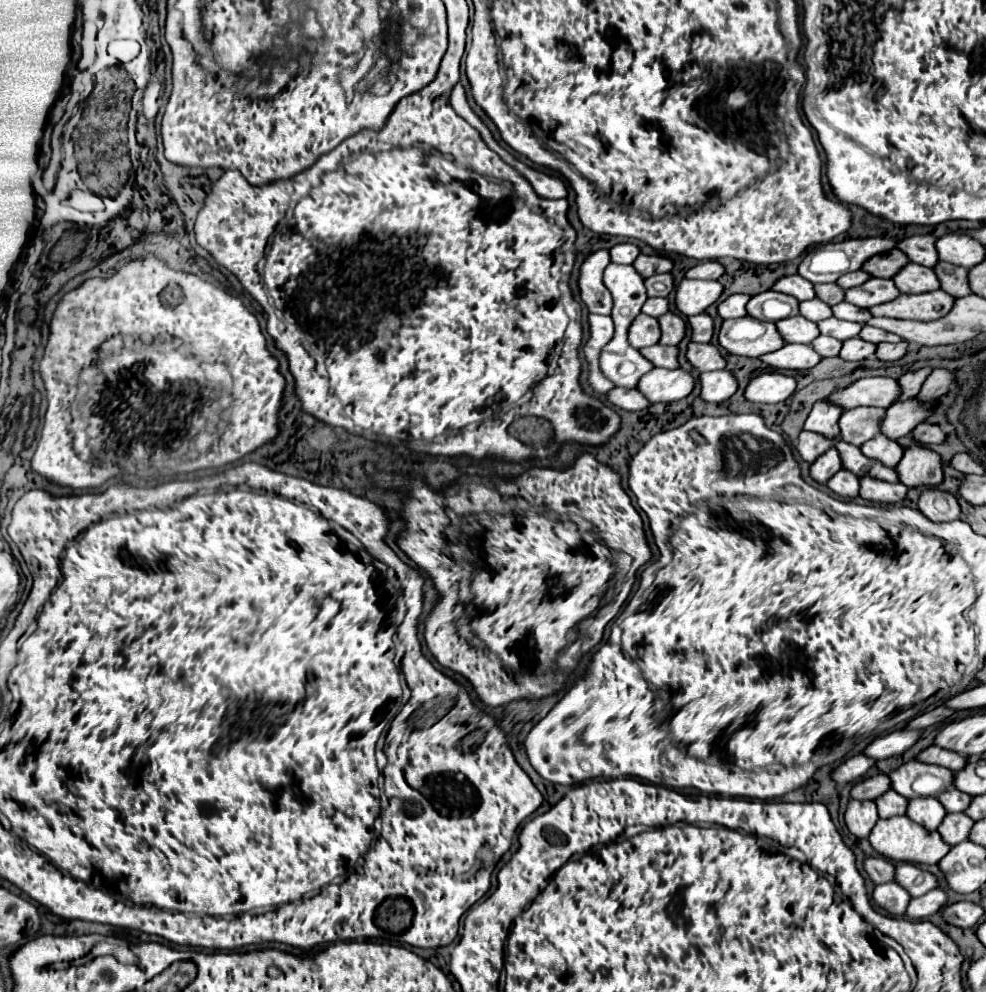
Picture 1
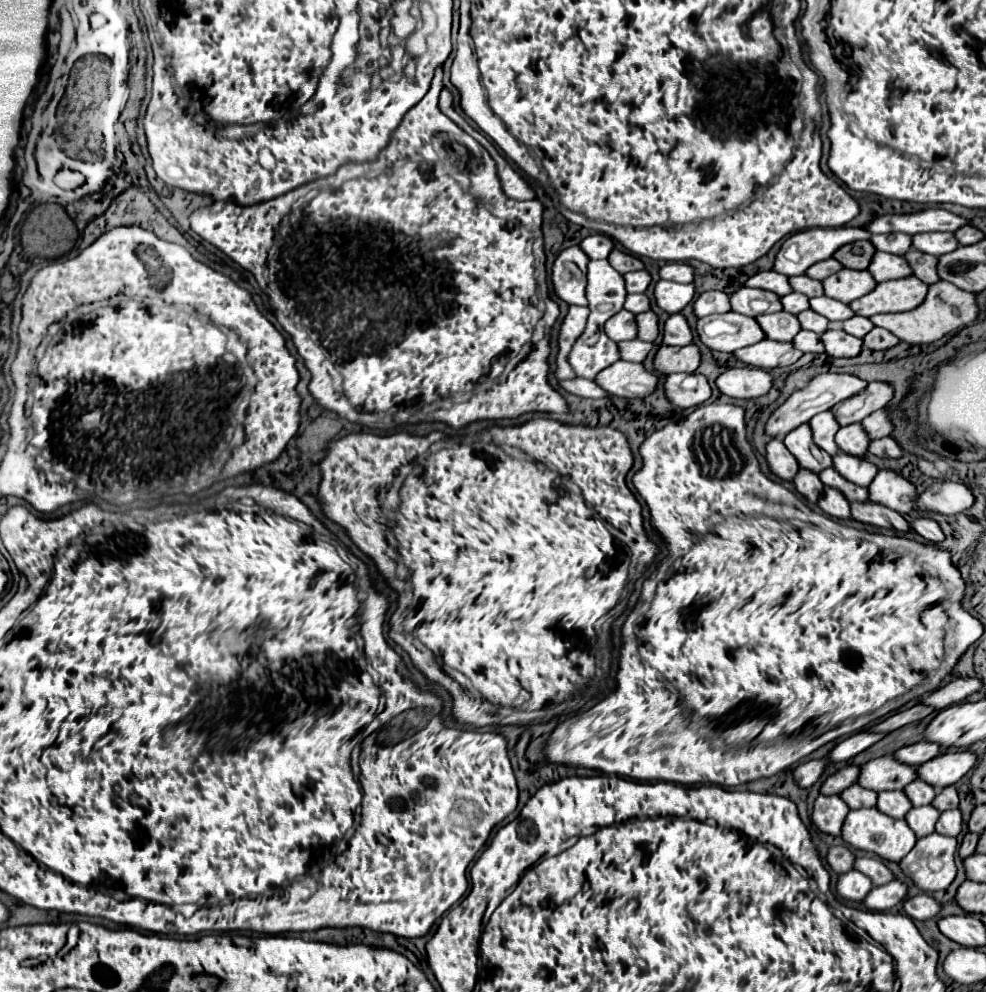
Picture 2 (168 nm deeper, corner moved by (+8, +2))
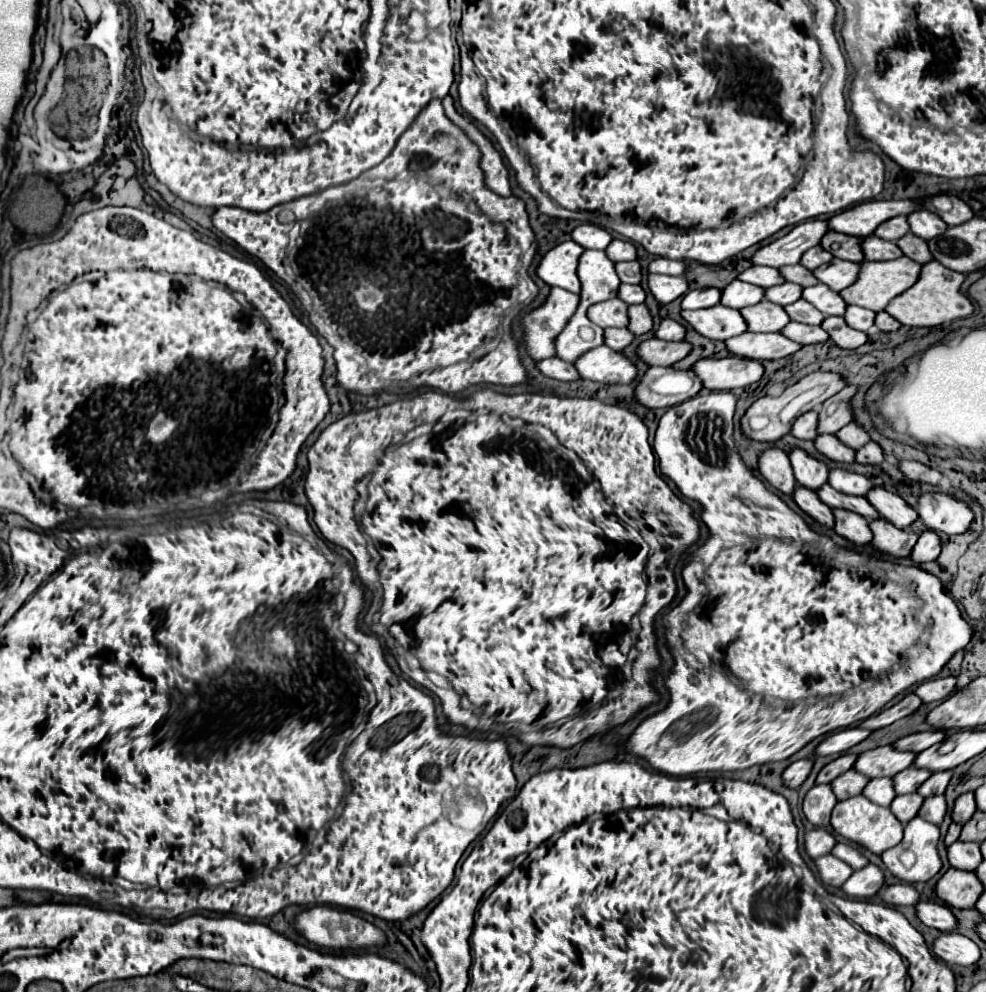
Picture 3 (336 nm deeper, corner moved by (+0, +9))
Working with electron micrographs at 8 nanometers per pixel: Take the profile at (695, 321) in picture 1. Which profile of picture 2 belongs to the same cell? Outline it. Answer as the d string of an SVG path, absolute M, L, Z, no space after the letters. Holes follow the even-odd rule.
M672 314L664 324L662 344L666 346L686 346L692 342L692 330L686 324L686 318L680 314Z

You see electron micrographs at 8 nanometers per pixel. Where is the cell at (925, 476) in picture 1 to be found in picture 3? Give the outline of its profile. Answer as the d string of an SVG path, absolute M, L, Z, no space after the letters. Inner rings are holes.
M872 487L866 495L866 499L878 509L878 513L886 519L890 519L890 523L894 523L896 527L908 527L912 525L918 515L916 509L912 505L908 505L900 495L882 489L882 487Z

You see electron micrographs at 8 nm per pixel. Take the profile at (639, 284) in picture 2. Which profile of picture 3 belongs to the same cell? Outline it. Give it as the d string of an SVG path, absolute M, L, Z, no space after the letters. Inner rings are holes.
M638 261L616 263L616 271L618 271L622 283L640 283L642 281L642 271L640 271L640 263Z

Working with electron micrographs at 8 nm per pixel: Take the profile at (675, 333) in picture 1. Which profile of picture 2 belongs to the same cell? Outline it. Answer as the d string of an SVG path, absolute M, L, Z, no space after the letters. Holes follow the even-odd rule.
M652 310L636 314L636 326L638 326L638 338L642 338L644 342L654 342L654 338L658 336L658 318Z

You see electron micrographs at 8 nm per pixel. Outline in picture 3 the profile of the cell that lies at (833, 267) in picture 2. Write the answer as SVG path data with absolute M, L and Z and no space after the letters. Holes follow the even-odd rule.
M812 247L810 251L806 251L806 255L802 255L800 263L802 263L806 269L814 271L814 269L818 269L822 263L828 263L830 259L832 259L832 255L830 255L828 251L824 251L822 247Z

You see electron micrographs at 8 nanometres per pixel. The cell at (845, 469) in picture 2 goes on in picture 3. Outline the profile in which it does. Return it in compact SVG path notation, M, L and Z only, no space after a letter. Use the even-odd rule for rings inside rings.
M840 467L830 471L828 483L832 487L836 487L838 491L848 493L848 495L866 495L866 491L872 487L870 479L866 479L864 475L854 473L854 471L846 471L846 469L840 469Z

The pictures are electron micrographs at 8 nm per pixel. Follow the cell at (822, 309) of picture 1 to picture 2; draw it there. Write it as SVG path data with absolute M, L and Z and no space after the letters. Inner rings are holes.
M790 292L786 296L780 296L780 302L782 302L782 308L800 308L800 310L786 310L790 314L798 314L798 312L810 308L808 298L804 294L800 294L800 292Z

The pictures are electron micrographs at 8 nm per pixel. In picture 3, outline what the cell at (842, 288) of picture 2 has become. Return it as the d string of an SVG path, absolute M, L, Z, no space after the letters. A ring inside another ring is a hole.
M832 259L830 263L818 267L814 271L814 275L818 277L820 283L828 285L832 291L842 291L846 287L850 287L852 283L858 281L858 273L860 273L860 265L852 263L852 261L842 261L842 259Z

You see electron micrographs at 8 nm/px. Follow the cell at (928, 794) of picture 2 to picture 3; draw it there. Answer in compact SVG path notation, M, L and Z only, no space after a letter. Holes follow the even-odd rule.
M908 767L906 771L902 771L902 775L894 777L894 789L898 791L898 795L908 795L908 793L916 793L918 787L930 777L932 773L926 769L918 769L918 767Z

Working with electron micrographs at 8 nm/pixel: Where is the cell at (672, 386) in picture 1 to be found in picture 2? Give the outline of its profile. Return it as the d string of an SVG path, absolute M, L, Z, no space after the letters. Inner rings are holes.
M624 360L606 366L606 370L600 370L594 382L608 394L622 398L644 398L658 384L656 376L646 372L642 364L624 362Z

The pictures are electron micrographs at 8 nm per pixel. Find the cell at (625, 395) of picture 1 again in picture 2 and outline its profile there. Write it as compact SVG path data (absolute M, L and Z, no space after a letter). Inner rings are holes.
M572 378L572 380L558 380L560 388L564 388L566 392L570 394L576 394L576 396L582 396L582 398L606 398L608 394L598 388L592 380L586 380L586 378Z

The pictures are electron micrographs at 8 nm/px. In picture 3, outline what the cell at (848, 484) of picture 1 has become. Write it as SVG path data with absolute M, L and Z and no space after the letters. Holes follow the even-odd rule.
M832 509L834 515L834 529L838 535L848 539L854 547L864 547L872 541L872 531L868 529L868 521L848 509Z

